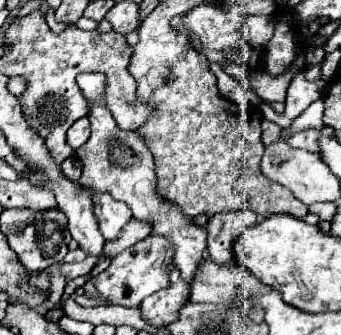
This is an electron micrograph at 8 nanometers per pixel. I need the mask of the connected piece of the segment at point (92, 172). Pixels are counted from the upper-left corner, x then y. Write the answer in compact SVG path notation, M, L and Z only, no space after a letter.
M83 73L77 77L77 83L83 95L91 101L91 137L89 141L75 151L83 165L83 175L79 179L81 185L93 187L97 191L109 193L113 199L127 203L135 219L145 219L153 223L153 233L163 235L173 241L175 249L175 265L181 271L181 279L191 283L197 275L197 269L209 259L207 255L207 231L199 225L193 225L179 207L161 199L155 189L155 163L153 155L147 151L143 139L135 131L123 131L111 119L107 107L103 107L103 91L105 91L105 75L101 73Z

